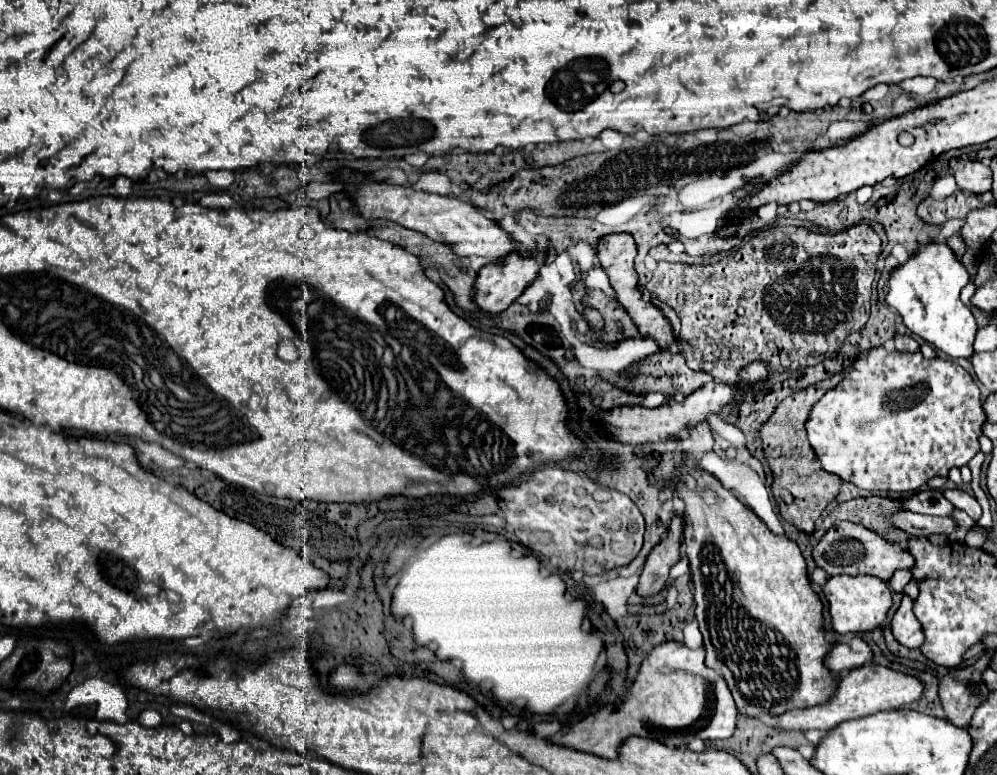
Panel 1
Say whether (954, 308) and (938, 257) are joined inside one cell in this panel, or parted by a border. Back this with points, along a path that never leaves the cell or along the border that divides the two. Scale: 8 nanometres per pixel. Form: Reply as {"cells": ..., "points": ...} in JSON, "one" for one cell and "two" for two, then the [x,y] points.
{"cells":"one","points":[[953,283]]}

